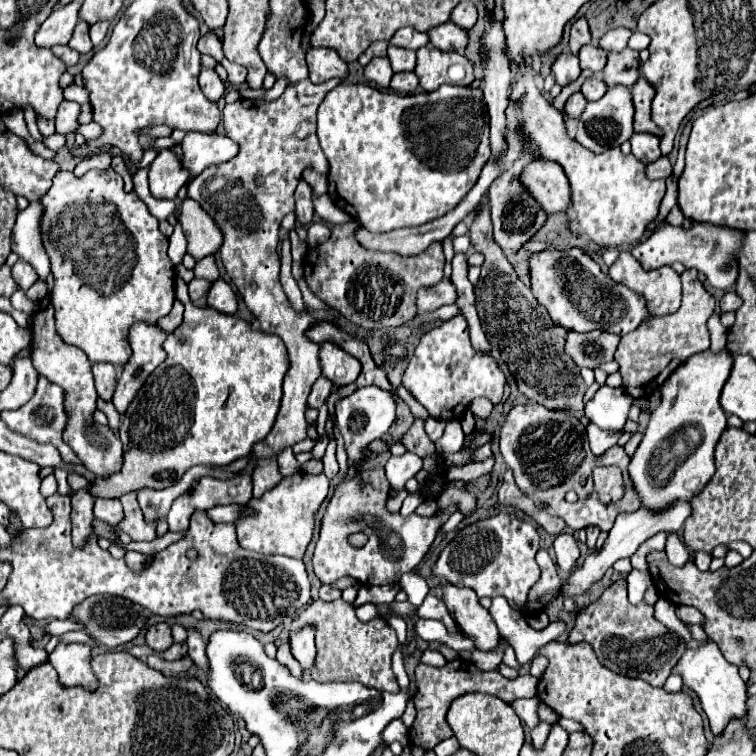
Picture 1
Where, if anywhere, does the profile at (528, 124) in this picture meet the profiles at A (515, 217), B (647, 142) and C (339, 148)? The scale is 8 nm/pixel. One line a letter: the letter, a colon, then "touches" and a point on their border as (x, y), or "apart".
A: touches (504, 171)
B: touches (637, 158)
C: touches (432, 219)

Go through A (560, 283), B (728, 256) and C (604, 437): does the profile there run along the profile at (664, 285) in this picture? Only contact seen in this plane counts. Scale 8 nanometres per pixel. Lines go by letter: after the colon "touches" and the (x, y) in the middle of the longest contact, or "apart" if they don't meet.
A: touches (633, 291)
B: touches (643, 266)
C: apart

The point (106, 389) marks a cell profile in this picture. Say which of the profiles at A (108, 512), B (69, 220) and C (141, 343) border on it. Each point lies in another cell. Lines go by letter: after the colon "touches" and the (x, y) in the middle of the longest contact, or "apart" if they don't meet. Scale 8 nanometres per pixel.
A: apart
B: touches (107, 363)
C: touches (116, 385)

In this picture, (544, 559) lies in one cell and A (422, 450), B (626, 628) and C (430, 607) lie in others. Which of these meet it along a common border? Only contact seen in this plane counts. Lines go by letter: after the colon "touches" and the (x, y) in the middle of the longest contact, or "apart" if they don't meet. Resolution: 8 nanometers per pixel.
A: apart
B: apart
C: apart

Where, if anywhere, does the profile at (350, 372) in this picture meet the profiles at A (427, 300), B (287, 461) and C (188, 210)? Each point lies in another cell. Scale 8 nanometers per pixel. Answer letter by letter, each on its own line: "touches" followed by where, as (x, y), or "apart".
A: apart
B: apart
C: apart

